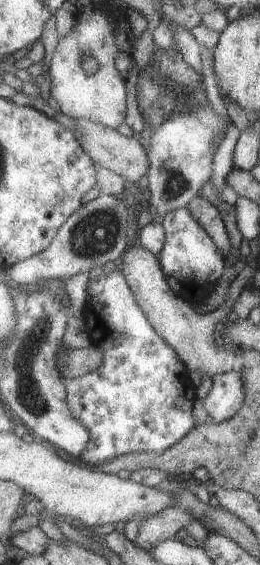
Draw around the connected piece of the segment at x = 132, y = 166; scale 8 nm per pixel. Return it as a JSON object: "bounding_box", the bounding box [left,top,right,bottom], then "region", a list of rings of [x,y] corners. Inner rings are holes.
{"bounding_box":[73,117,152,186],"region":[[[73,117],[73,121],[81,127],[81,133],[77,133],[79,141],[83,142],[84,149],[91,154],[99,169],[109,168],[116,171],[136,186],[138,186],[139,181],[143,181],[145,177],[150,175],[152,163],[142,139],[125,136],[117,129],[107,127],[99,121],[91,121],[87,117]]]}

